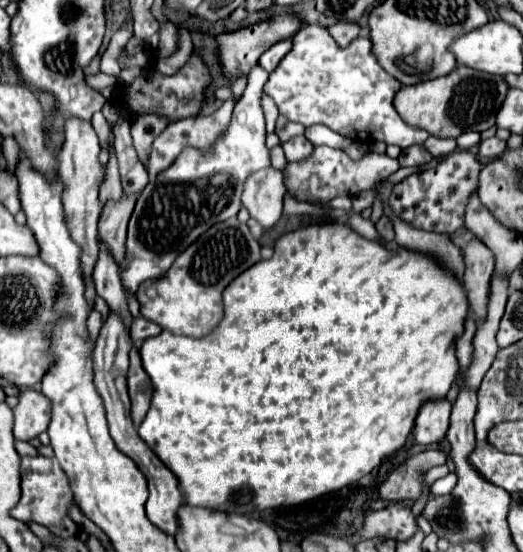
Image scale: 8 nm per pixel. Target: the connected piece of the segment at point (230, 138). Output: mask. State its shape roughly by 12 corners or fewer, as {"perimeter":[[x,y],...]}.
{"perimeter":[[259,65],[207,151],[137,197],[119,275],[159,279],[269,165]]}

